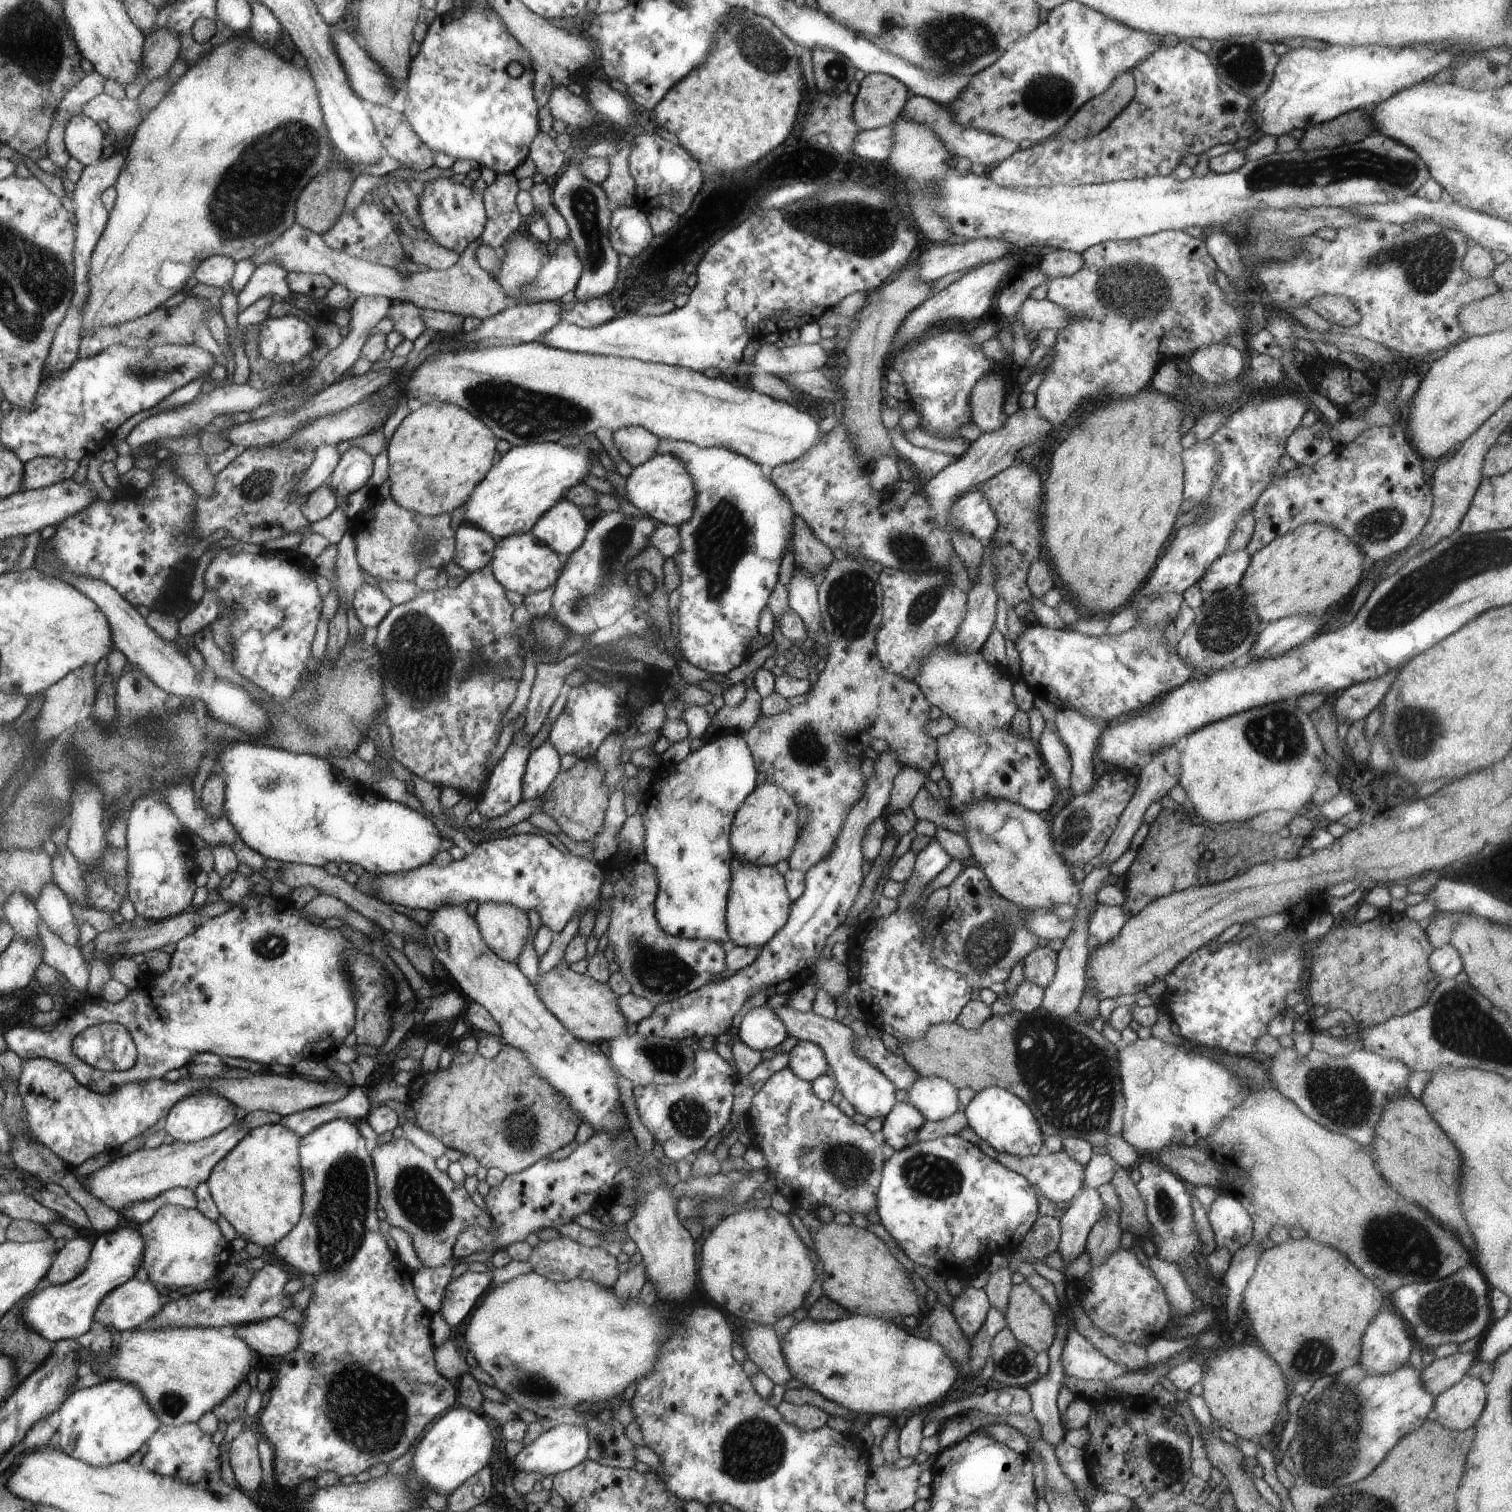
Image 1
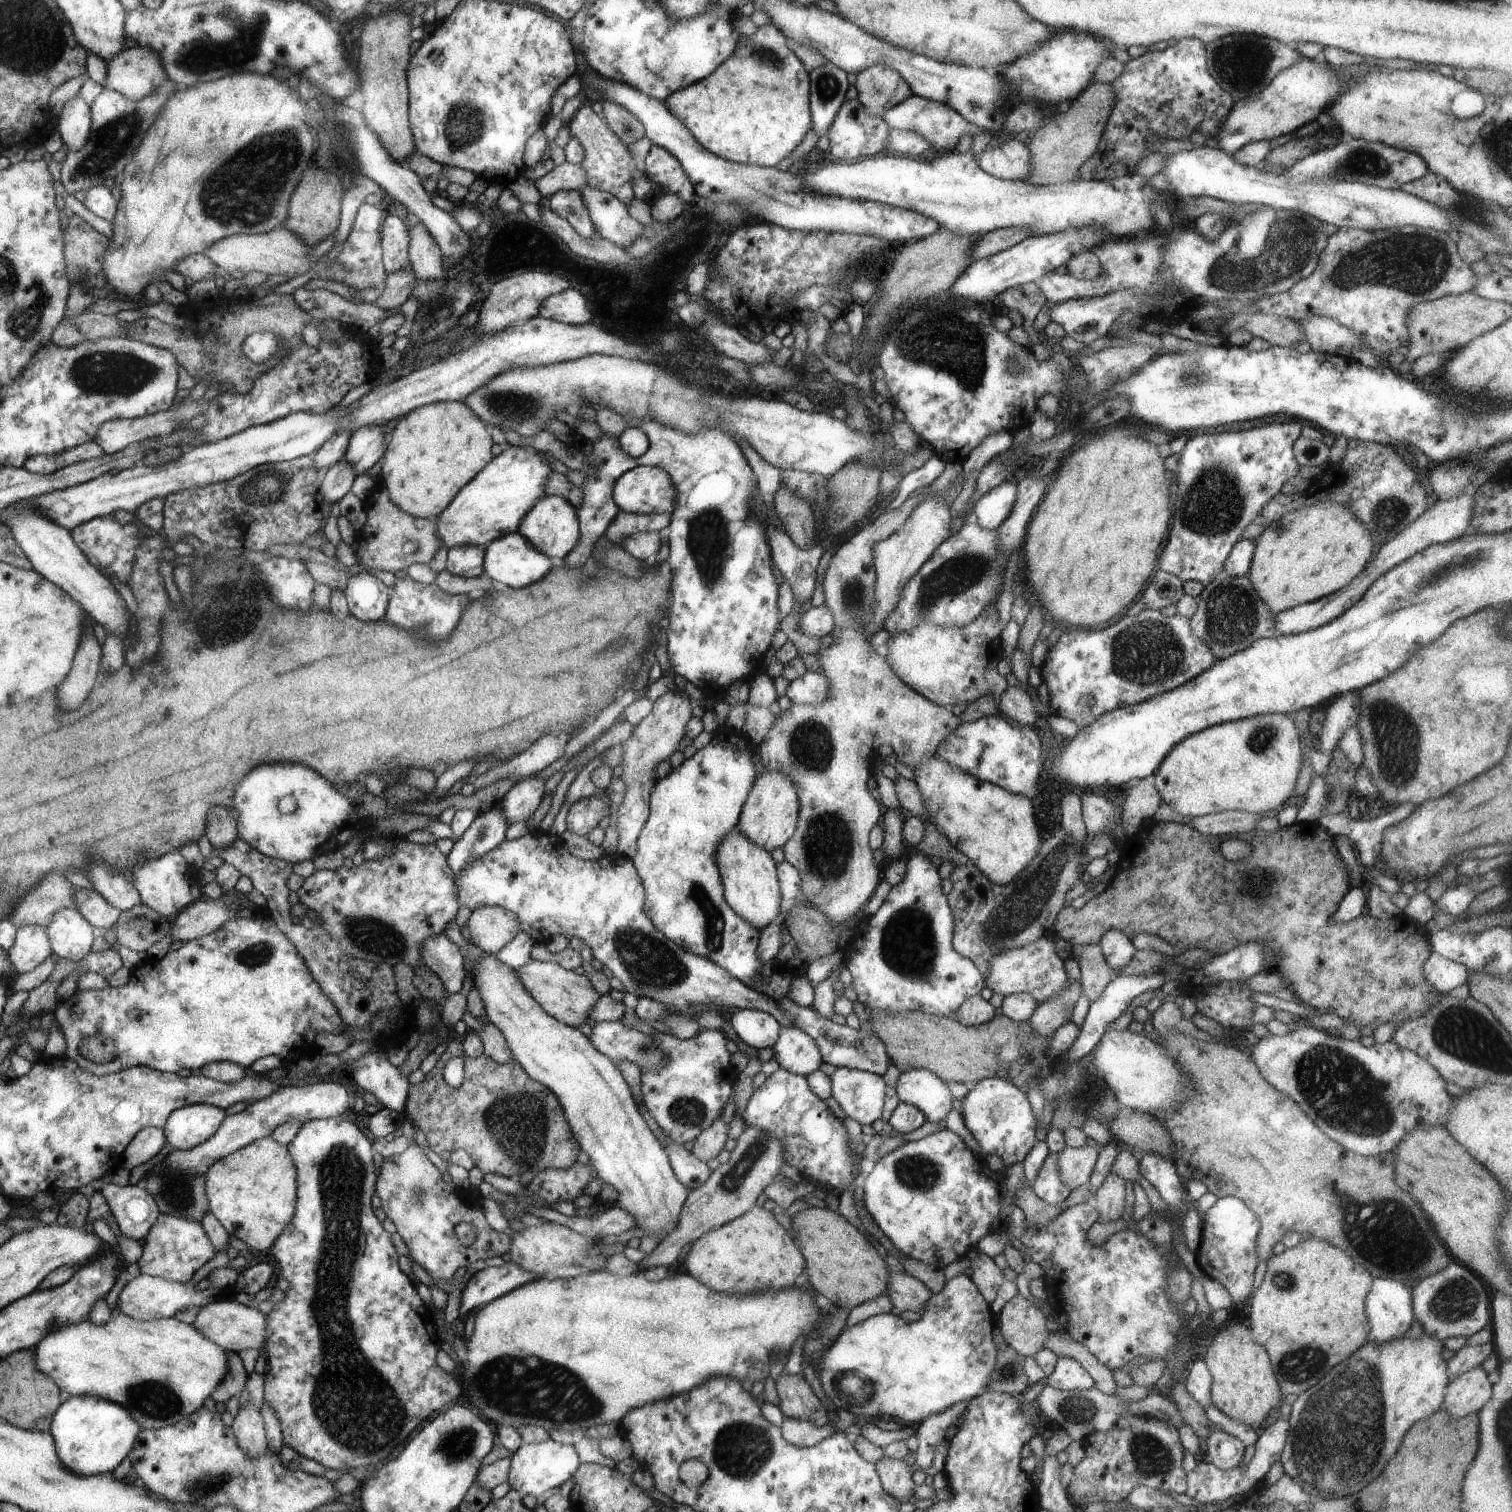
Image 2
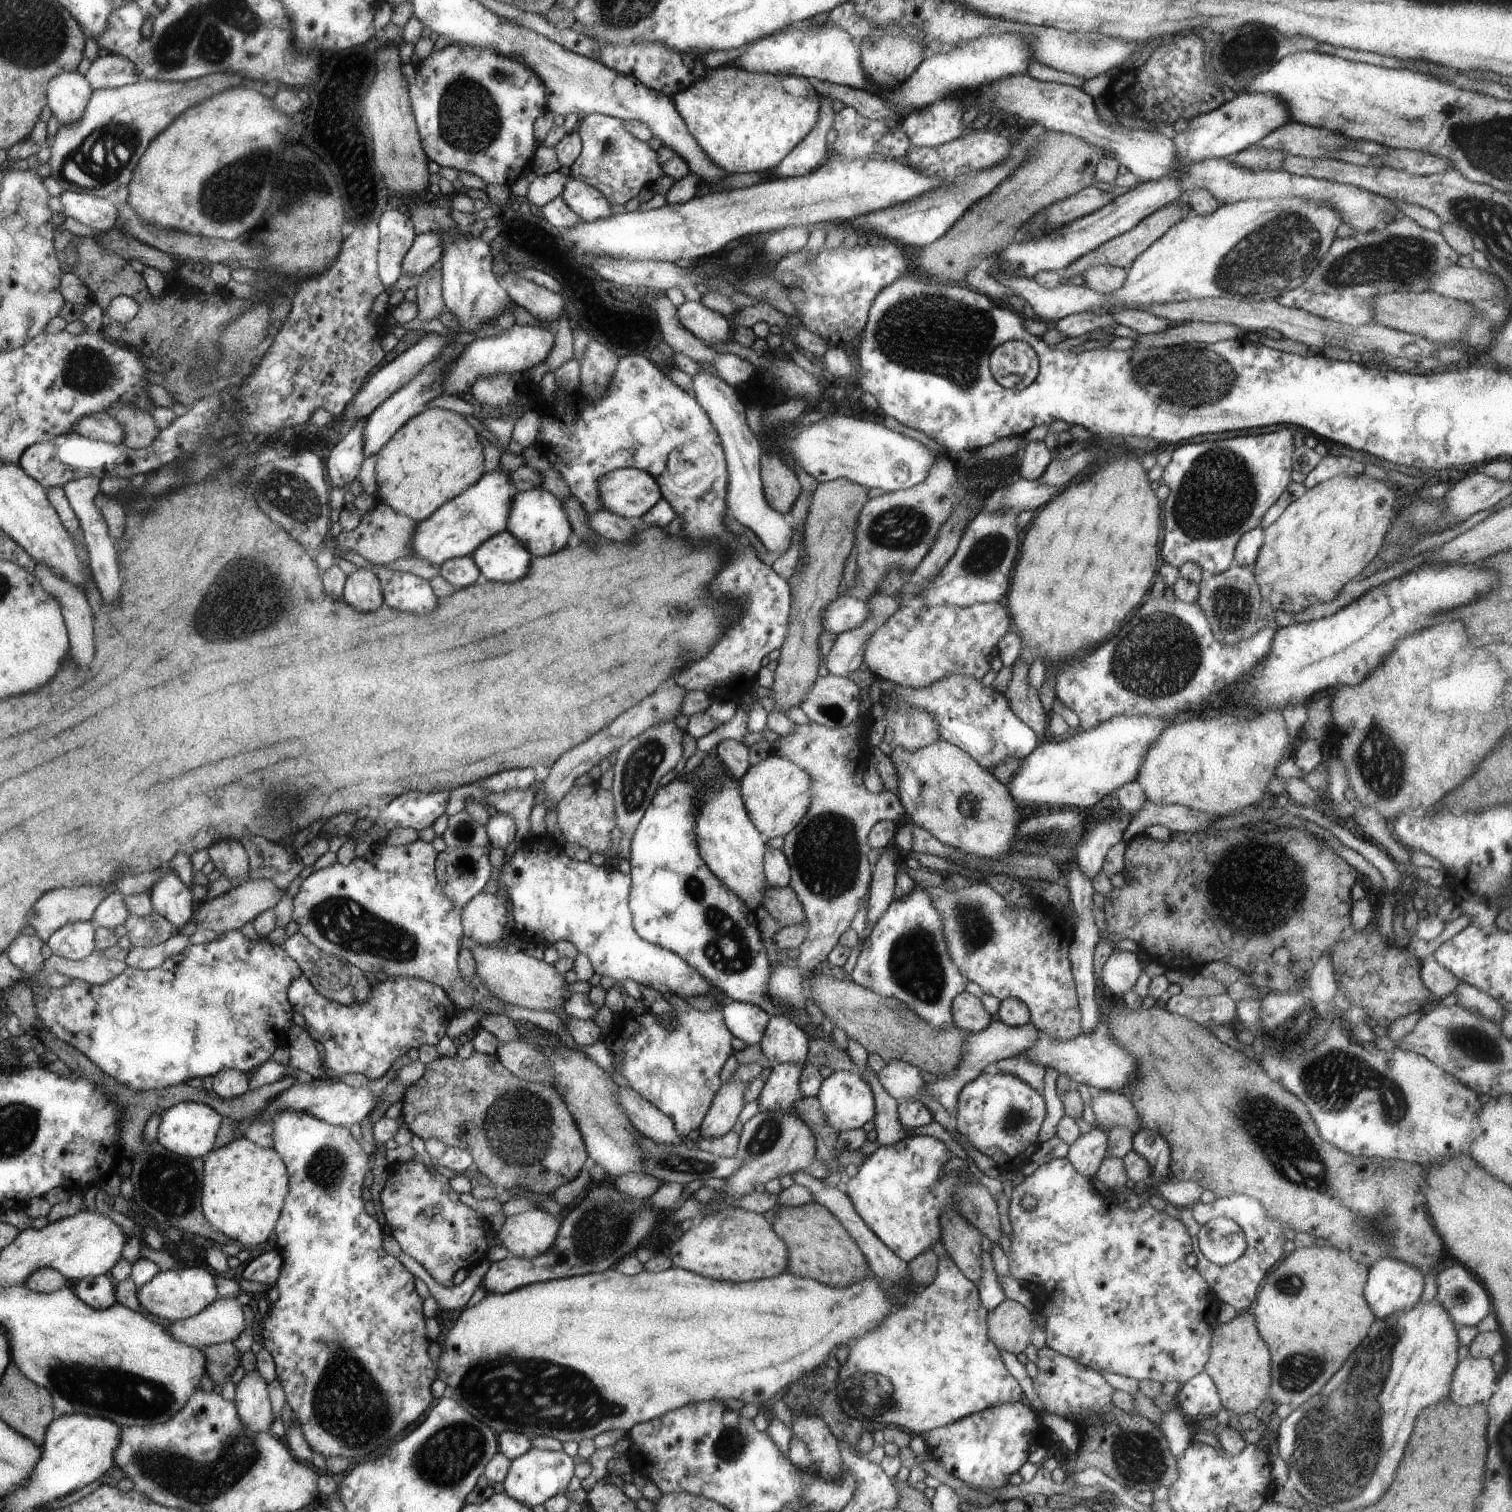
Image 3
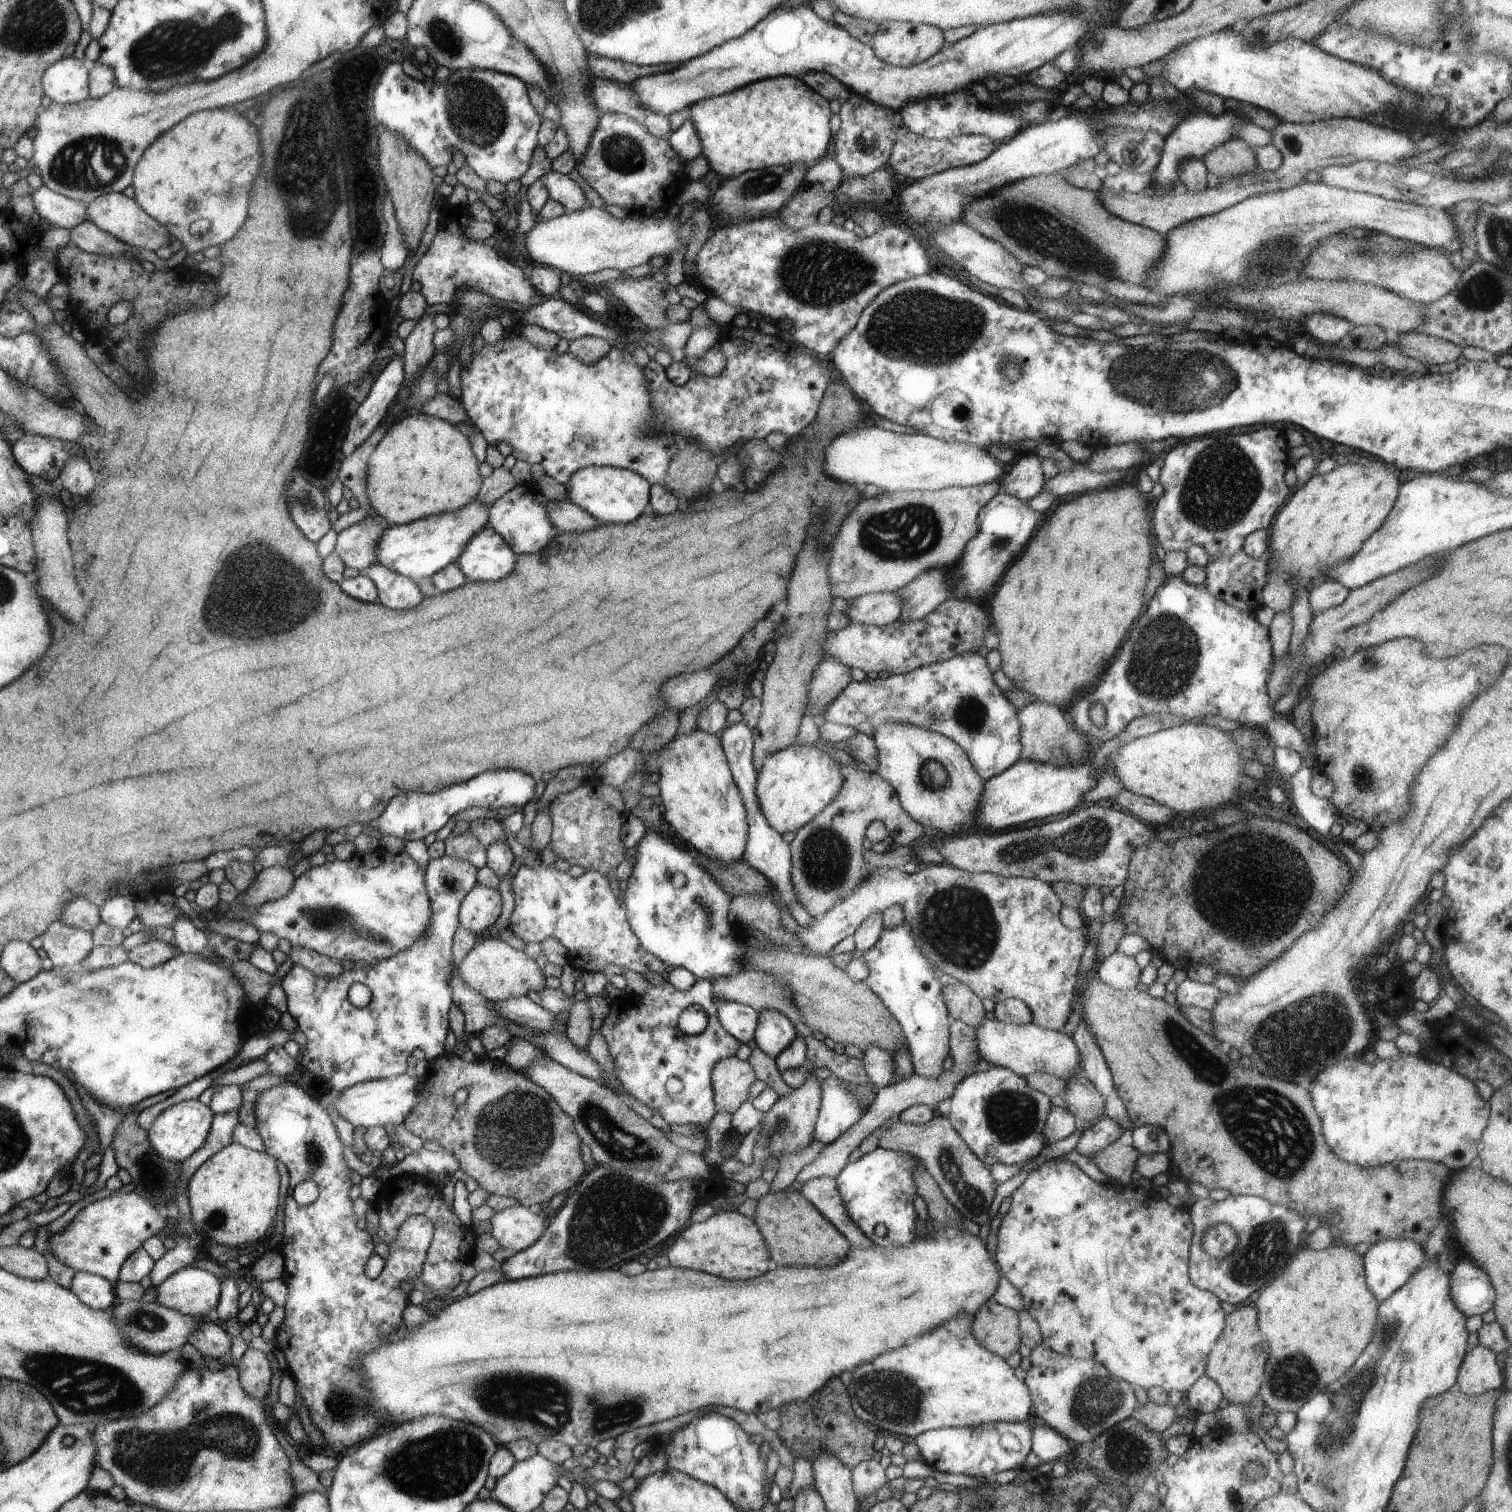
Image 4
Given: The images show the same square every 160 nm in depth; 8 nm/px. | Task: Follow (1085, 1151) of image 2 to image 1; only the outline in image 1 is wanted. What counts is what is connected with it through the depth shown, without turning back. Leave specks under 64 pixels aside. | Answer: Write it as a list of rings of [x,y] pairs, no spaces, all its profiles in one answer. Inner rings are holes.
[[[1064,1150],[1050,1153],[1049,1155],[1032,1155],[1024,1158],[1009,1155],[1008,1153],[999,1153],[996,1160],[1001,1162],[1006,1168],[1026,1178],[1029,1184],[1038,1188],[1041,1196],[1049,1202],[1056,1204],[1058,1202],[1069,1202],[1083,1188],[1085,1166],[1073,1161]]]

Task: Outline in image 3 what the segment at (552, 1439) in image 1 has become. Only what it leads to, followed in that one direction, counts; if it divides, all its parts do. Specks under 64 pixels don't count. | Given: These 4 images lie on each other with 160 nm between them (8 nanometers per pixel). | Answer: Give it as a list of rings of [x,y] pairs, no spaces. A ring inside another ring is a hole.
[[[530,1447],[524,1454],[511,1460],[506,1478],[503,1480],[504,1492],[527,1507],[544,1504],[557,1494],[565,1493],[574,1476],[574,1459],[562,1451],[547,1451]]]

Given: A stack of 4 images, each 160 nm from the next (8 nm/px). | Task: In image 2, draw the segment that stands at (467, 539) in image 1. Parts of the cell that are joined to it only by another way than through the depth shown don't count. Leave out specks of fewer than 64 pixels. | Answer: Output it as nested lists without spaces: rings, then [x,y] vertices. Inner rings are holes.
[[[485,546],[450,547],[446,569],[456,576],[475,577],[484,572]]]

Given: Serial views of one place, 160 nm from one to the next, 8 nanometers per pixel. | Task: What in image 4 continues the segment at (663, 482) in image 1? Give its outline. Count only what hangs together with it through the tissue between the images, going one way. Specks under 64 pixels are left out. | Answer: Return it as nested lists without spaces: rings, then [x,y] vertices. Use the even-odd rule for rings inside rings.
[[[607,465],[588,466],[576,470],[565,487],[570,502],[580,506],[582,510],[590,512],[601,523],[618,524],[618,522],[622,522],[622,524],[626,524],[626,522],[636,520],[648,506],[651,495],[651,484],[642,475],[635,471]]]

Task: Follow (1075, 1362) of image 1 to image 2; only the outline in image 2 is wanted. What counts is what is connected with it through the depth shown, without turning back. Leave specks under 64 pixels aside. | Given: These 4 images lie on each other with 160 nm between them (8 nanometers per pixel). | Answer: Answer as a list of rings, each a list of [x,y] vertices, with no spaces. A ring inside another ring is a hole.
[[[1059,1357],[1054,1372],[1045,1377],[1044,1382],[1058,1390],[1071,1391],[1092,1389],[1094,1379],[1077,1360]]]

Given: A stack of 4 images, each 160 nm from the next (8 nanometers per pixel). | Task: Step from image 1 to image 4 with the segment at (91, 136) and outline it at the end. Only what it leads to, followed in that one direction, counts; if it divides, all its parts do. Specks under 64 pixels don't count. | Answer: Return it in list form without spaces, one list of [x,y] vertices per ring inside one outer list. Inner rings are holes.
[[[71,55],[48,66],[44,74],[44,91],[53,102],[69,104],[90,97],[90,66]]]

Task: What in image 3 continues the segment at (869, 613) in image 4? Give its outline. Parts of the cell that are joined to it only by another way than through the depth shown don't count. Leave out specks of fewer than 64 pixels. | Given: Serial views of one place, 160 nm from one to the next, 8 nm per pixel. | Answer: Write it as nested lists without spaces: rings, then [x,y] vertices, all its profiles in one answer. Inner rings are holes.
[[[840,594],[823,614],[824,632],[837,635],[862,624],[869,615],[869,608],[864,601]]]

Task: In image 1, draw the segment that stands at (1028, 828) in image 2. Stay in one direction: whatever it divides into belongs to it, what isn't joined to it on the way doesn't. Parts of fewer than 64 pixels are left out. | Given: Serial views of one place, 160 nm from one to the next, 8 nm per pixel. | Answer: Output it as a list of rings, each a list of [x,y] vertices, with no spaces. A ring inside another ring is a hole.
[[[985,797],[977,799],[977,802],[970,806],[965,805],[960,816],[965,822],[965,832],[962,835],[968,840],[972,849],[971,858],[976,860],[991,887],[1002,898],[1023,909],[1032,911],[1046,909],[1050,912],[1058,904],[1076,906],[1080,902],[1079,884],[1074,881],[1071,866],[1056,852],[1050,824],[1040,817],[1040,813],[1010,801]]]

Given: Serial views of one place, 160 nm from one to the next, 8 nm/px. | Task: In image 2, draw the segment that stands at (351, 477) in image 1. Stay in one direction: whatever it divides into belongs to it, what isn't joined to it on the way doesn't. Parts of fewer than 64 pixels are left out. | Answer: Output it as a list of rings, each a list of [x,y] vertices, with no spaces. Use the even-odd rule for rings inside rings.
[[[385,425],[382,427],[364,427],[351,434],[344,458],[354,469],[356,477],[366,474],[382,458],[389,440],[389,436],[384,435],[384,427]]]

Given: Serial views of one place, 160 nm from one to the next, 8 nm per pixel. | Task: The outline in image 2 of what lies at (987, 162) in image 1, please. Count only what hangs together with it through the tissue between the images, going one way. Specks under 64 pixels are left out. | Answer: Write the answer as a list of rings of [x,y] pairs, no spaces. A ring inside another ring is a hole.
[[[914,94],[905,98],[900,104],[893,106],[882,118],[882,120],[889,126],[890,129],[900,129],[901,131],[912,131],[916,135],[922,136],[928,142],[931,142],[932,150],[947,154],[948,152],[955,152],[960,138],[965,134],[970,135],[972,138],[979,132],[989,131],[991,133],[991,141],[994,143],[1000,143],[1006,141],[1008,136],[1004,130],[1000,132],[992,132],[990,130],[984,130],[978,125],[973,125],[969,123],[960,113],[952,110],[949,106],[939,103],[938,101],[928,100],[925,98],[920,98]]]

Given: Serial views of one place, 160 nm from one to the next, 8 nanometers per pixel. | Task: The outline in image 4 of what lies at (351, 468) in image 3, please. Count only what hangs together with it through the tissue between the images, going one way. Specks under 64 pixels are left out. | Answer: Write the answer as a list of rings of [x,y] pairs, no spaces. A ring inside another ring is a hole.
[[[395,354],[382,370],[372,386],[366,400],[355,410],[348,424],[348,433],[342,444],[341,458],[344,460],[362,446],[372,432],[388,416],[388,410],[396,402],[396,396],[404,383],[405,365],[402,356]]]

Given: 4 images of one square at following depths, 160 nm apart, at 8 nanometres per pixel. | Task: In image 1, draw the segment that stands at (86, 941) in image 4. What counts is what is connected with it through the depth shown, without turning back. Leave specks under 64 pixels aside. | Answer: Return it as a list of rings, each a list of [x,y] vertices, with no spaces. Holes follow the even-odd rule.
[[[52,881],[42,887],[40,895],[35,900],[39,916],[64,942],[76,945],[78,942],[79,929],[72,906],[65,892]]]

